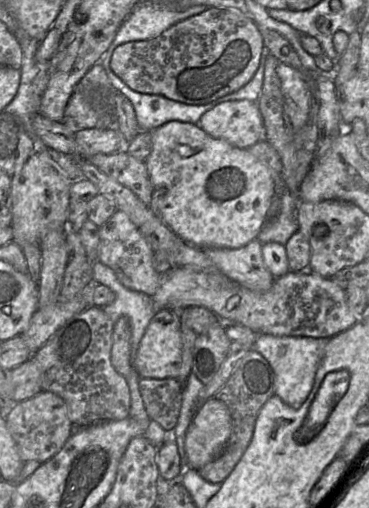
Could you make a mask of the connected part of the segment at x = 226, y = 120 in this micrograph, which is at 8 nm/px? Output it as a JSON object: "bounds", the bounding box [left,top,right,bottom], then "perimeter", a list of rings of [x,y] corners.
{"bounds":[198,101,265,149],"perimeter":[[[224,101],[205,112],[198,125],[211,137],[248,149],[265,140],[265,128],[257,103]]]}

